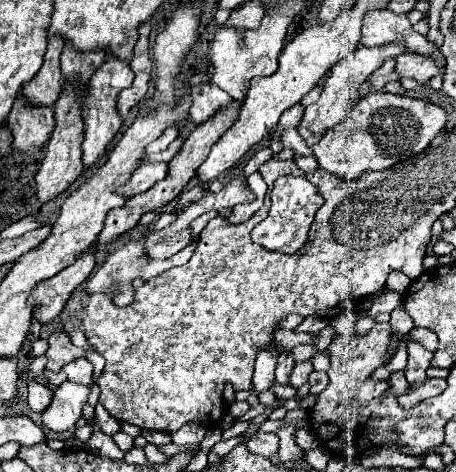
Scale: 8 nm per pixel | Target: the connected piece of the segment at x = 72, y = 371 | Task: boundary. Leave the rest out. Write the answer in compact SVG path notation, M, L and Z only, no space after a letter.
M78 358L64 366L64 372L70 382L80 382L90 386L92 384L92 364L86 358Z

